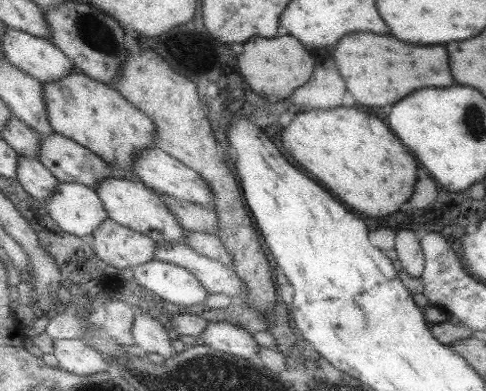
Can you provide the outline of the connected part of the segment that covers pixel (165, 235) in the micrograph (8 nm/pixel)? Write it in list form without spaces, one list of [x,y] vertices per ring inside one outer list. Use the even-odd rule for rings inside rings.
[[[117,176],[102,179],[94,188],[107,217],[120,226],[148,235],[154,242],[185,242],[188,230],[184,230],[169,213],[165,202],[142,182],[132,182]]]

